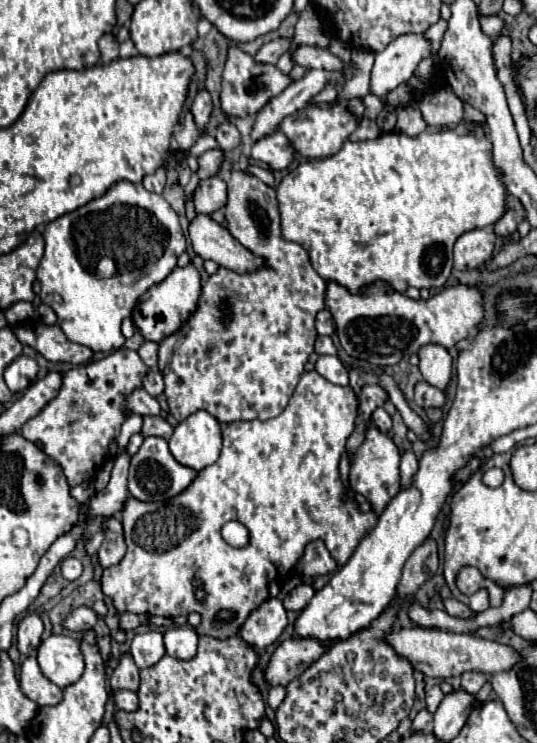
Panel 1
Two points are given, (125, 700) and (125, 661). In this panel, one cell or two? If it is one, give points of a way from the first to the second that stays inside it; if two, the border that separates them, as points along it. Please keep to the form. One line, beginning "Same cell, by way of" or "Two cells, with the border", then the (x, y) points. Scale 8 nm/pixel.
Two cells, with the border (112, 694), (120, 690), (131, 690), (137, 693)

